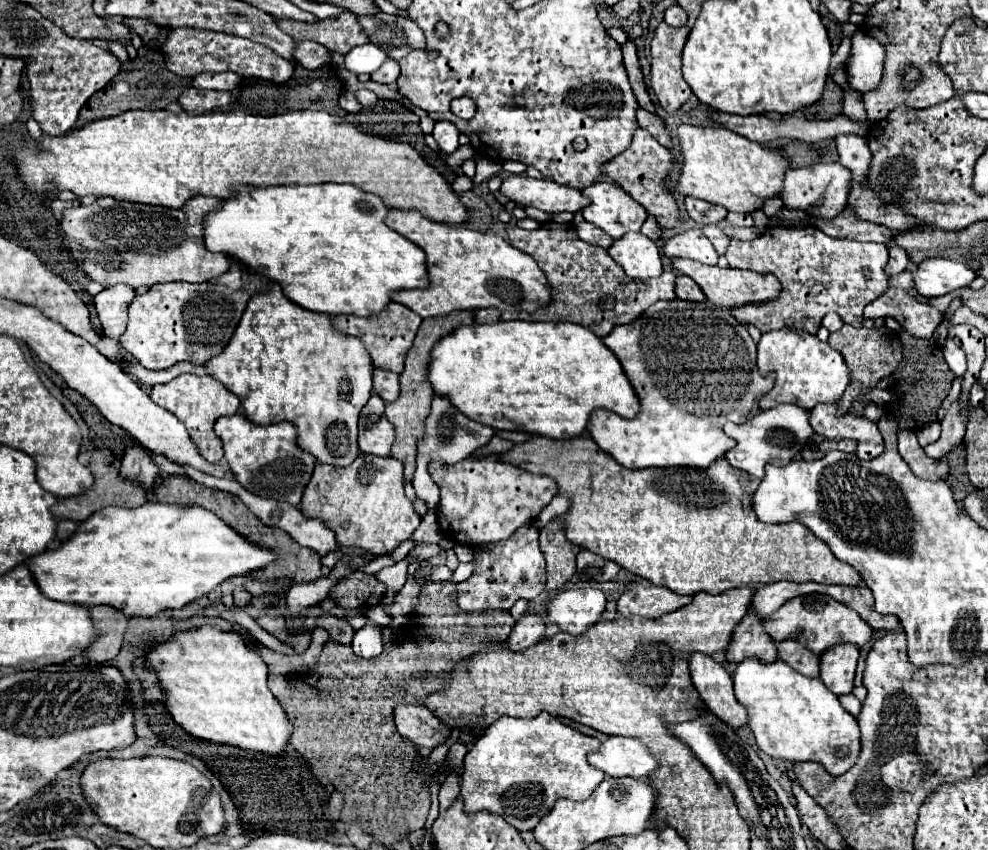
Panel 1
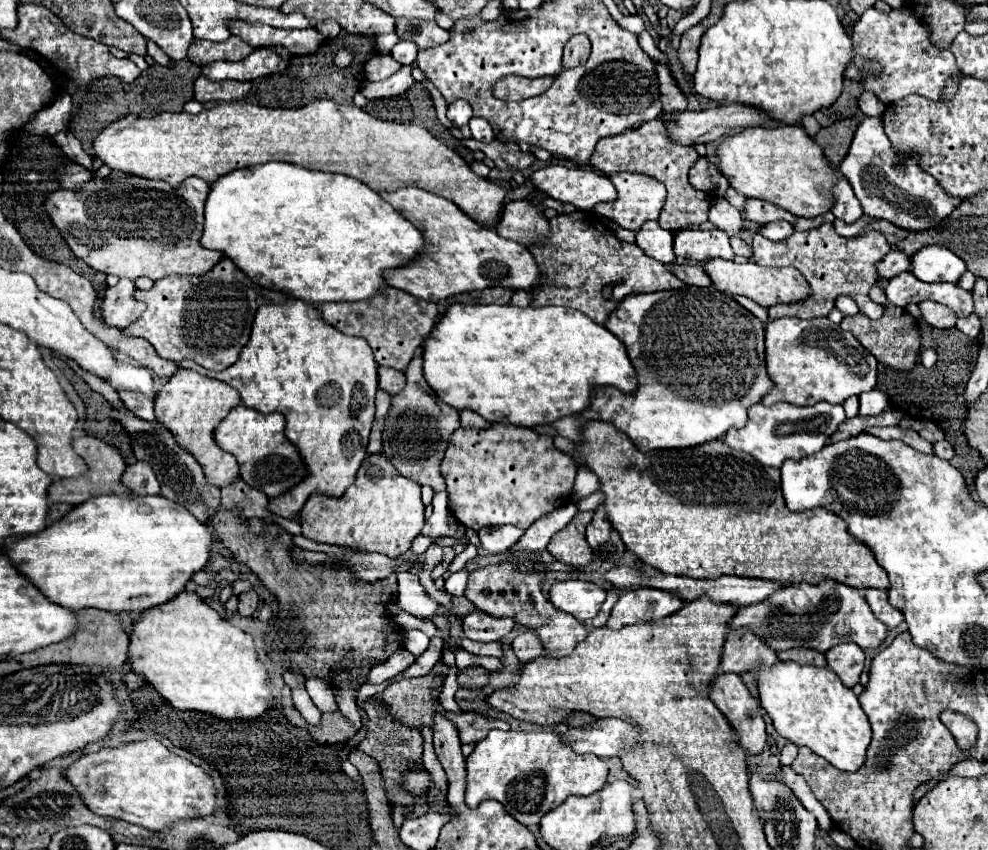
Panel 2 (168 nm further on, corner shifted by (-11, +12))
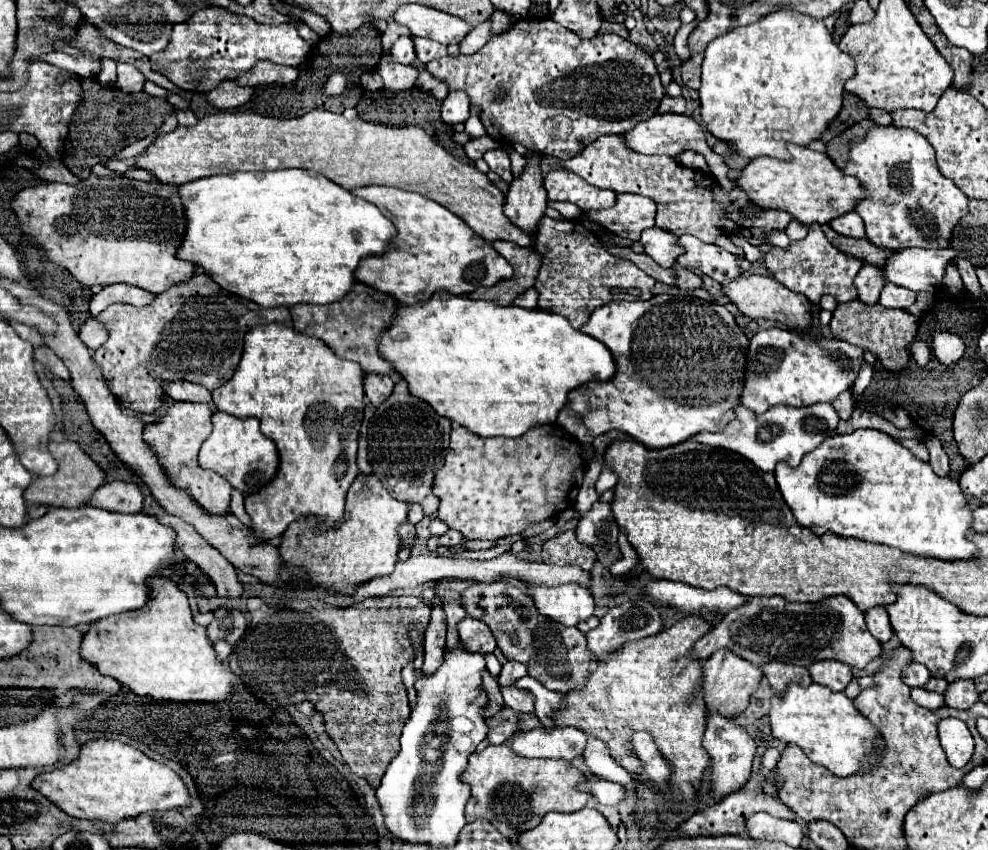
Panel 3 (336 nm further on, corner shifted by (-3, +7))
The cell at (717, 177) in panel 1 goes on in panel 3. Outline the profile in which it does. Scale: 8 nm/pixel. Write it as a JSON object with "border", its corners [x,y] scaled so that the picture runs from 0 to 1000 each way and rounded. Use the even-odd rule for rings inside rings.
{"border":[[[798,168],[796,173],[802,180],[800,189],[767,185],[749,201],[749,211],[745,213],[745,218],[753,222],[765,241],[796,248],[814,265],[834,265],[854,251],[864,248],[864,244],[874,234],[877,222],[872,220],[872,215],[866,208],[854,206],[838,182],[802,168]]]}

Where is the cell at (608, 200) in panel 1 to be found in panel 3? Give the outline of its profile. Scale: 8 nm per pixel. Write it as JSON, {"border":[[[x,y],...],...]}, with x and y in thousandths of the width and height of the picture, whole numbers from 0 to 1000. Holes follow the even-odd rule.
{"border":[[[628,227],[621,244],[595,251],[599,260],[611,265],[617,274],[640,284],[648,284],[648,274],[662,265],[662,253],[664,239],[660,234],[638,227]]]}

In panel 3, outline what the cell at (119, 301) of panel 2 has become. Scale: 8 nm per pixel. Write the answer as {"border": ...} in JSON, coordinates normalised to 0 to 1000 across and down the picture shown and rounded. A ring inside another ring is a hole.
{"border":[[[91,373],[79,389],[79,396],[89,411],[99,411],[107,401],[107,394],[109,392],[105,389],[105,382],[97,373]]]}

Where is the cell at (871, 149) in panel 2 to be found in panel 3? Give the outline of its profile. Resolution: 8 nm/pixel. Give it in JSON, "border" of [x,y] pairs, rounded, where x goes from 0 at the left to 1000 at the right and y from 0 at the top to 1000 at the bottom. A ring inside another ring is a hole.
{"border":[[[883,149],[877,164],[860,175],[854,204],[868,208],[879,225],[866,251],[874,258],[879,284],[891,293],[960,293],[966,267],[980,251],[978,229],[949,201],[943,171],[923,152]]]}

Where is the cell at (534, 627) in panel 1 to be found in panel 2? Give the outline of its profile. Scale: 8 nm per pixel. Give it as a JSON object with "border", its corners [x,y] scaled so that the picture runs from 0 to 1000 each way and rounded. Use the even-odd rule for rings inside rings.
{"border":[[[538,739],[530,741],[526,748],[522,748],[518,755],[518,762],[520,762],[520,769],[524,772],[524,776],[528,776],[528,779],[545,774],[547,769],[551,769],[549,753],[545,751],[543,741],[538,741]]]}

